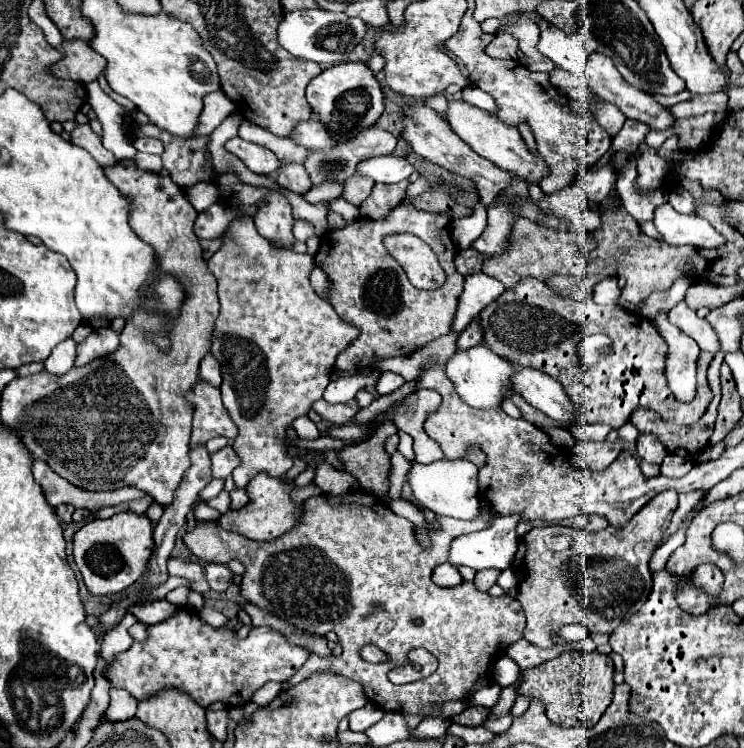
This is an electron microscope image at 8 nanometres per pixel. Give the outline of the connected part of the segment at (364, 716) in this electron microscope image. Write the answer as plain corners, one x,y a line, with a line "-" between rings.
368,702
364,708
360,708
360,710
356,710
356,712
352,712
352,714
348,716
348,720
350,720
350,730
360,730
360,732
364,732
364,730
368,730
370,726
374,726
382,716
384,716
384,710
382,710
382,708
376,708
376,704

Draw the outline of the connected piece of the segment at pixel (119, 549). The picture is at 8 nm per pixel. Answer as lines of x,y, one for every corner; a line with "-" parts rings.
120,512
106,520
92,520
74,534
74,562
86,588
98,596
124,592
144,574
144,560
152,552
152,522
146,516

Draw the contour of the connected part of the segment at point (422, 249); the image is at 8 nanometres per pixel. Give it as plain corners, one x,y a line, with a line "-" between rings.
408,232
388,234
384,236
384,246
388,254
404,268
416,288
432,290
444,284
446,276
436,260
436,254
418,236

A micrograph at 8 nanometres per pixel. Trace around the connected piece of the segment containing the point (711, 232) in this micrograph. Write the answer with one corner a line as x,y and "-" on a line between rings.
670,204
658,206
652,222
660,234
658,240
668,246
718,248
724,242
708,220
694,214
678,214

